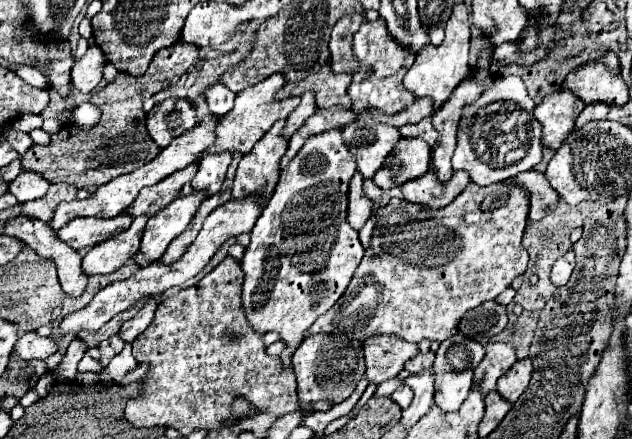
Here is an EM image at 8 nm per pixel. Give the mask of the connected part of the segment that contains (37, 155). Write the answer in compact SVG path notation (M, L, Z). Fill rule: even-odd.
M176 42L168 48L161 49L152 58L152 64L148 66L148 72L144 72L144 76L136 78L130 76L128 72L118 72L118 76L112 82L108 82L104 88L92 94L90 102L102 108L100 122L88 130L72 122L64 124L60 132L50 136L50 144L46 146L32 144L32 148L28 148L22 154L22 168L42 174L48 182L68 182L76 188L96 192L96 188L106 184L108 180L144 166L146 162L156 158L160 148L154 144L154 140L146 130L146 114L142 110L142 104L156 92L176 84L180 76L188 72L196 62L198 62L198 48L192 44Z

